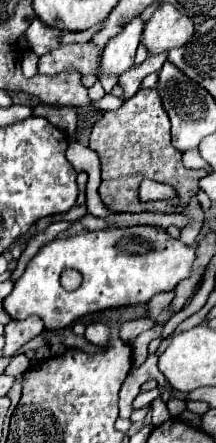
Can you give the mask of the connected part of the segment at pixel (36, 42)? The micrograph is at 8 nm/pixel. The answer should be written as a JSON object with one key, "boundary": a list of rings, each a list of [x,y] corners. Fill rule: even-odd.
{"boundary":[[[34,19],[32,25],[28,27],[26,31],[26,37],[28,37],[28,43],[30,43],[30,51],[36,53],[38,57],[56,49],[56,47],[62,47],[62,45],[70,45],[70,43],[88,43],[92,39],[92,35],[96,31],[102,29],[102,23],[92,27],[92,29],[86,29],[86,31],[80,31],[80,33],[72,33],[72,31],[58,31],[58,29],[52,29],[52,27],[46,27],[40,19]]]}

